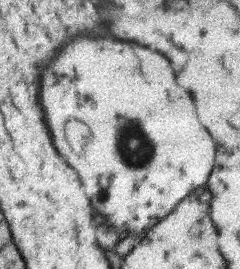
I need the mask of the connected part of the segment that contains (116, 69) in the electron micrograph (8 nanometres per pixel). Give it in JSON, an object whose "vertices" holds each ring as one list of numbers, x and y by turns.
{"vertices":[[111,34,113,37,77,35,71,39,43,69,39,101,53,145,79,173,92,208,121,235,138,235,205,185,215,163,215,143,201,127,191,95,177,85,169,61,157,51]]}

